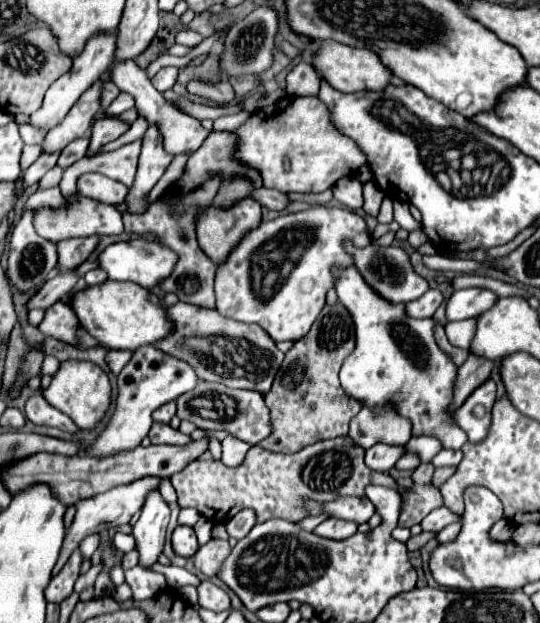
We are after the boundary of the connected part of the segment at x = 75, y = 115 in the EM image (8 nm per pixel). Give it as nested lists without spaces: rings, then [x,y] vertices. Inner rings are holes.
[[[105,71],[101,79],[79,97],[79,101],[71,107],[67,117],[47,133],[41,145],[43,153],[61,151],[63,147],[67,147],[67,143],[71,143],[77,137],[83,137],[89,131],[91,119],[99,111],[99,89],[101,89],[101,81],[105,79],[109,79],[109,71]]]

